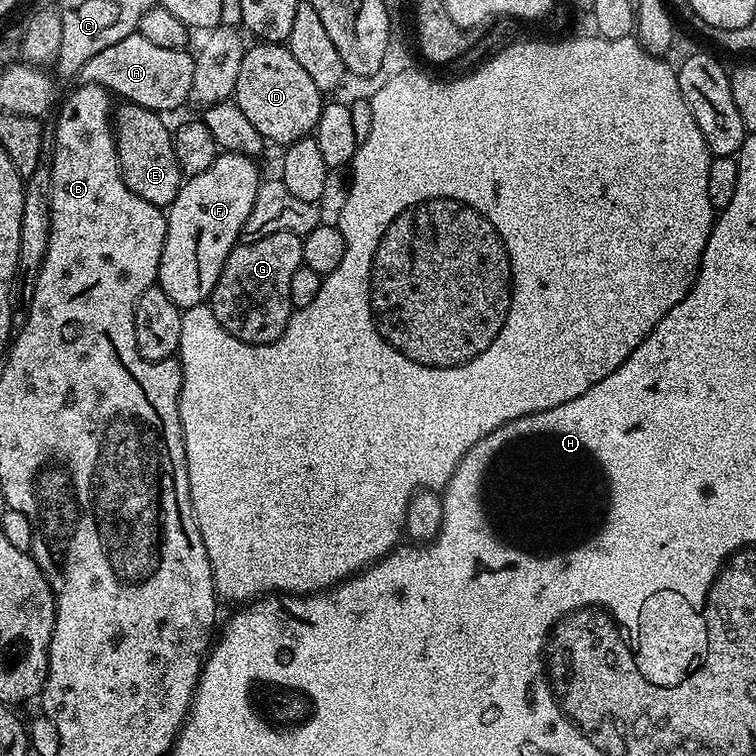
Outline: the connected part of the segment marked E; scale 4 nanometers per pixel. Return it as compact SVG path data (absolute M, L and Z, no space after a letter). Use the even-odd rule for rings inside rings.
M124 102L117 107L114 114L114 135L116 153L127 186L152 205L166 208L177 196L184 175L178 166L177 156L173 154L171 127L168 124L167 127L163 120L165 119L159 113Z

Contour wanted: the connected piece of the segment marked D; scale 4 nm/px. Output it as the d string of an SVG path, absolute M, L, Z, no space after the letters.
M256 42L245 51L242 58L242 67L238 69L238 86L234 93L234 102L254 122L254 130L262 134L265 141L272 140L280 146L287 146L304 137L311 137L316 130L316 123L320 117L322 107L322 94L318 86L314 86L310 74L298 66L294 54L288 52L284 44L270 44L267 42Z

